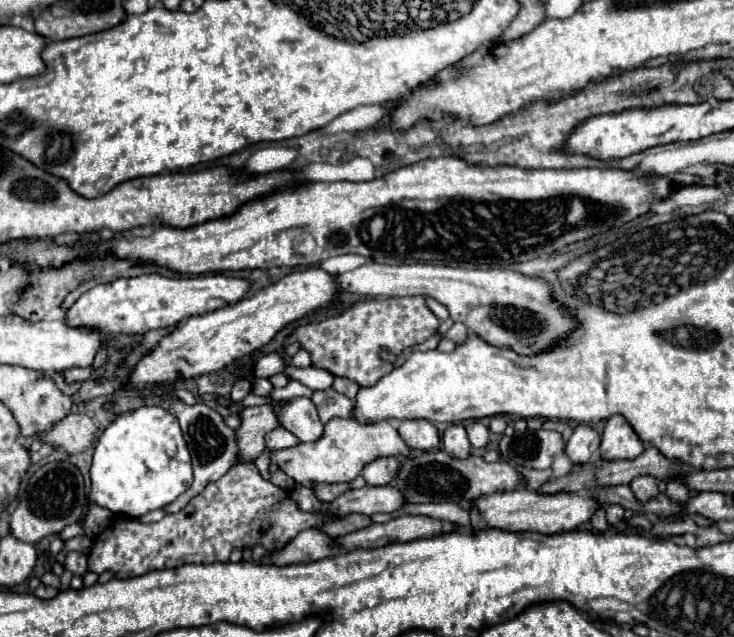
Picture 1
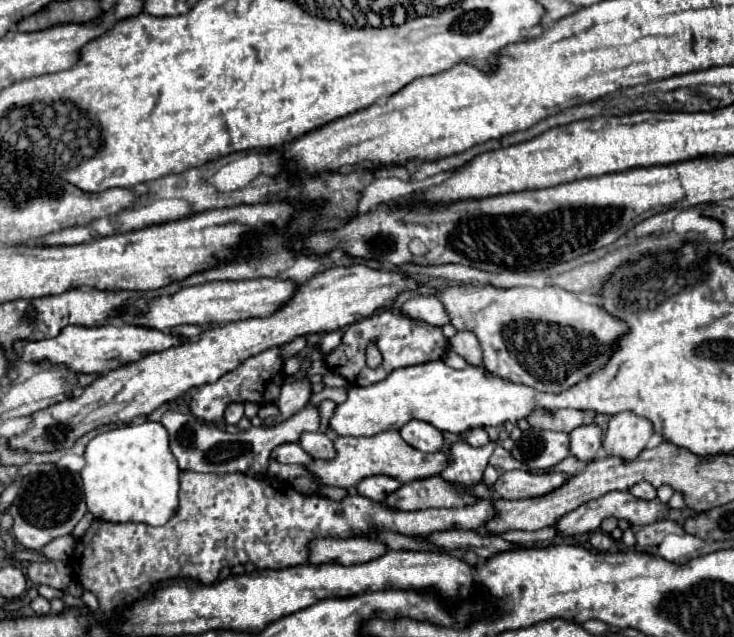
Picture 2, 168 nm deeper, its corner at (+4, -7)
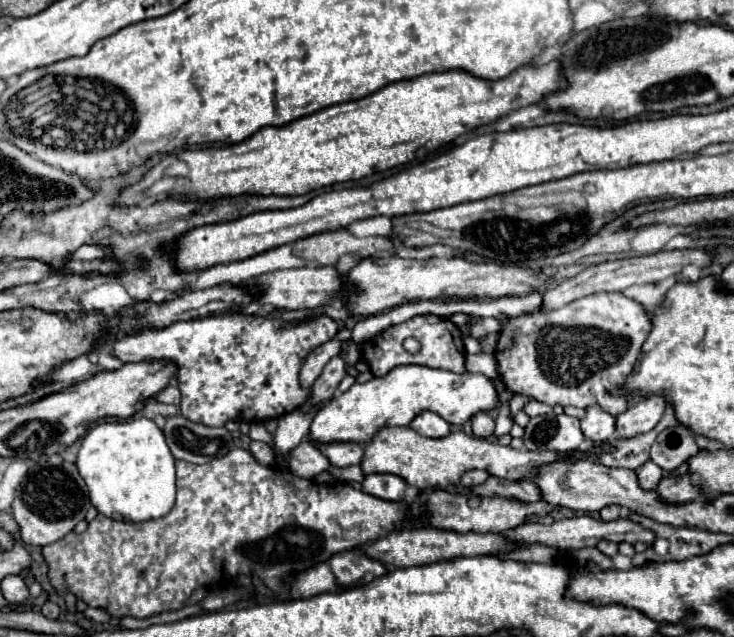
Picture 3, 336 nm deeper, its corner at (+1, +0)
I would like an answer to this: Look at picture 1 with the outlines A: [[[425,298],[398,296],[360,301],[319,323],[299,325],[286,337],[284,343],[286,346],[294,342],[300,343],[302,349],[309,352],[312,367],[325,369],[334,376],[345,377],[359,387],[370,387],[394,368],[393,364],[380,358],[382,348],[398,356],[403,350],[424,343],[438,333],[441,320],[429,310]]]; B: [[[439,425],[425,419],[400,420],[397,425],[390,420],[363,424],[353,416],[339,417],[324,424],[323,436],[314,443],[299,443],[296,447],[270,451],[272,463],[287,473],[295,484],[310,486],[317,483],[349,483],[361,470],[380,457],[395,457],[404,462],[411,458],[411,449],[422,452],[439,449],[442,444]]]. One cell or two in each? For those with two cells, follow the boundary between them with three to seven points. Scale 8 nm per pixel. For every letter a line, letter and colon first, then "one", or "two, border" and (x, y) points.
A: one
B: two, border (397, 425), (398, 434), (411, 448)

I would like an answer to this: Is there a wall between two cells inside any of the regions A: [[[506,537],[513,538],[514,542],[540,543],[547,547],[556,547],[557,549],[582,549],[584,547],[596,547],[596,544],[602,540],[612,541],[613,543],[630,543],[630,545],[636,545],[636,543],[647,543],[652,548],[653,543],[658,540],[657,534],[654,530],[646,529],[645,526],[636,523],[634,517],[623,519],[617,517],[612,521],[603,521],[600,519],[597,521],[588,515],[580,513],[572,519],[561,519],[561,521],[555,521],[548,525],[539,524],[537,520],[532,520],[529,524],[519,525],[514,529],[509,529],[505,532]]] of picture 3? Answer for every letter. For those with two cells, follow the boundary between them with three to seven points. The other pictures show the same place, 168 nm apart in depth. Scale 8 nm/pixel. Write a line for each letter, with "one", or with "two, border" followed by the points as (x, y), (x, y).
A: one

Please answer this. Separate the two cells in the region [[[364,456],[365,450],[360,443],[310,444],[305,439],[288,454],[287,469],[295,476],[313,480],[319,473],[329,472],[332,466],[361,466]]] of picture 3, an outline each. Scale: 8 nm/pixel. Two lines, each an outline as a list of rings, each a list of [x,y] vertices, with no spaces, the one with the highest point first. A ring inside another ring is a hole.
[[[308,439],[303,440],[288,454],[288,461],[289,471],[295,476],[308,480],[313,480],[319,473],[329,472],[333,466],[326,454],[320,452],[315,444],[310,444]]]
[[[334,442],[333,444],[315,444],[320,452],[325,453],[326,457],[336,467],[361,466],[365,456],[363,444]]]

